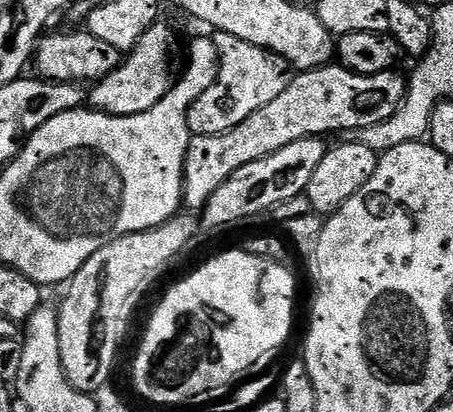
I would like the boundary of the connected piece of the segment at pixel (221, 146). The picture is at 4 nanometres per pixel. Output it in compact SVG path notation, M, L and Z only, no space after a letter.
M332 62L325 68L314 68L308 72L299 72L292 75L289 86L269 102L269 106L261 106L245 122L241 122L231 131L221 135L197 135L192 136L189 148L186 150L185 166L183 167L183 202L191 210L202 209L208 198L215 192L221 182L232 176L241 166L249 162L257 162L257 158L265 158L301 138L317 136L320 138L330 137L330 132L354 133L357 128L371 128L374 124L385 122L393 118L403 106L403 100L407 96L408 77L398 76L398 71L382 72L381 74L357 74L349 69Z

